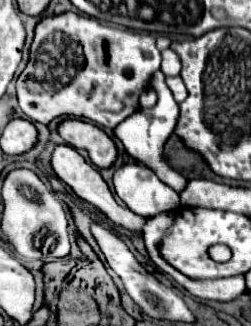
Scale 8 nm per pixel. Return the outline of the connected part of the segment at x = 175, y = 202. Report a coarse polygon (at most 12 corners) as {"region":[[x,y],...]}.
{"region":[[140,163],[114,173],[132,213],[154,217],[180,205],[178,193]]}

